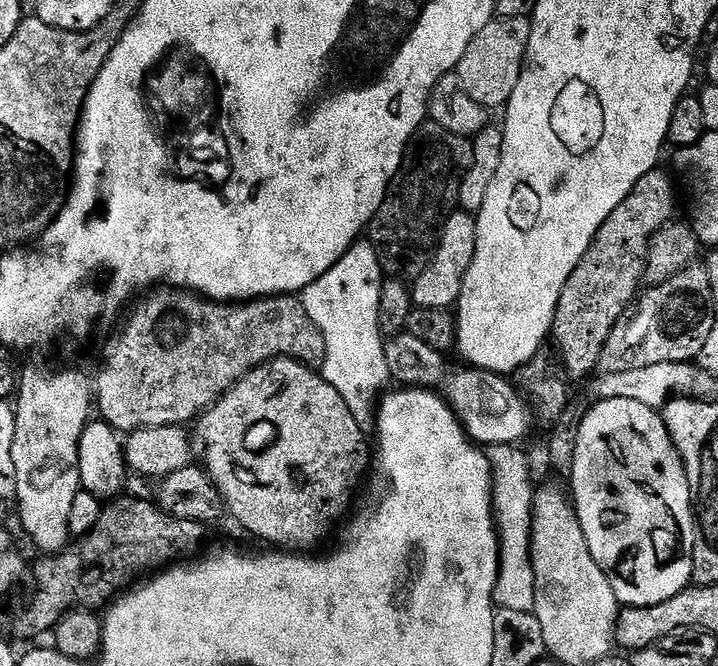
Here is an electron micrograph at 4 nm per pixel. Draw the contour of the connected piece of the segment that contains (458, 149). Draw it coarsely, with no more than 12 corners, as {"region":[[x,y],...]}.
{"region":[[417,130],[366,229],[389,277],[432,261],[472,140]]}

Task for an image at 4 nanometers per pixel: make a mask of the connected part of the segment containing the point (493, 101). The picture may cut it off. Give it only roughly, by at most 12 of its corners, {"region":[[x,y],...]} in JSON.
{"region":[[500,16],[466,46],[459,91],[503,109],[518,86],[532,33]]}

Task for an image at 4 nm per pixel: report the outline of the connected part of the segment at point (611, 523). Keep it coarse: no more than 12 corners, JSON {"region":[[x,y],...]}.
{"region":[[657,409],[585,411],[570,499],[621,605],[692,584],[698,525]]}

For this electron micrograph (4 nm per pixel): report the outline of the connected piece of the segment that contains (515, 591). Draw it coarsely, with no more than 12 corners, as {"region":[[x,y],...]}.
{"region":[[490,444],[500,534],[494,603],[534,613],[534,483],[519,447]]}

